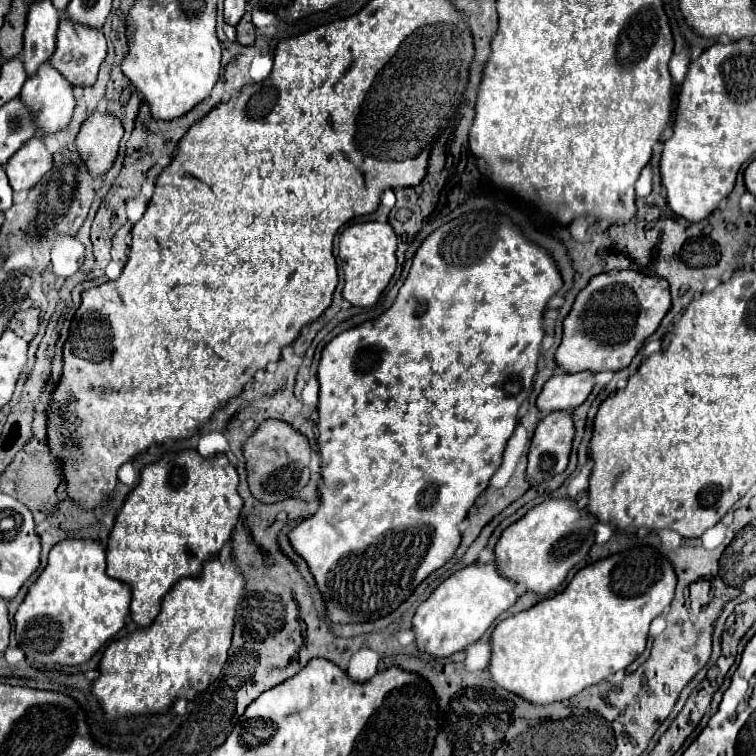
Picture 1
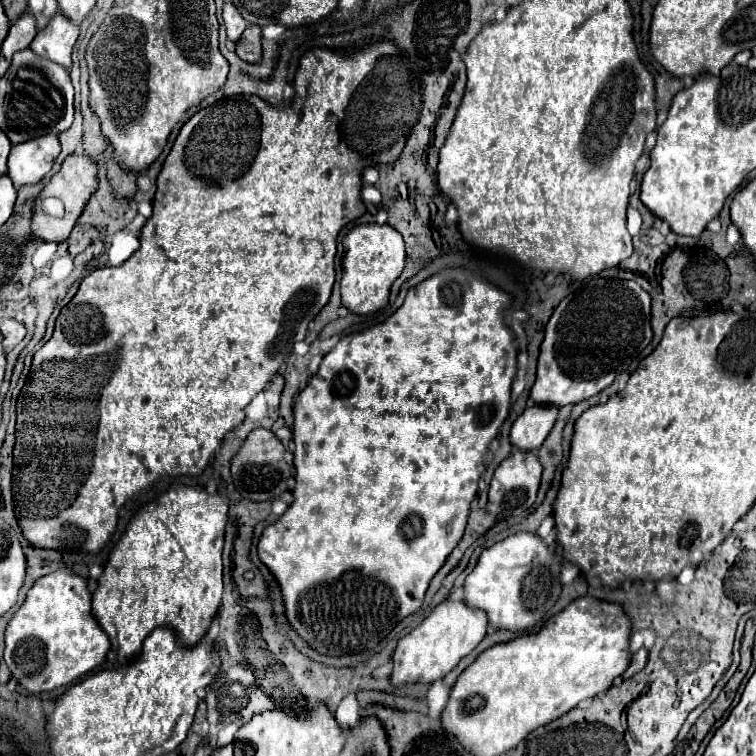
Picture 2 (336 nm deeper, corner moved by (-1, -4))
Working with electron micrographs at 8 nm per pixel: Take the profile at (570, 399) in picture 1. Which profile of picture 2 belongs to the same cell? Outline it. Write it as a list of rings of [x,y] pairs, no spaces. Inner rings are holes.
[[[539,403],[529,405],[513,423],[511,443],[517,449],[531,451],[541,447],[541,443],[551,433],[559,415],[559,407],[541,407]]]

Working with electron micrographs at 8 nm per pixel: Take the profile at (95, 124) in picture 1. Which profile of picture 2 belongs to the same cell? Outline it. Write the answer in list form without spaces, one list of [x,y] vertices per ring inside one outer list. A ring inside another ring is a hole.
[[[69,155],[63,161],[59,173],[55,173],[51,177],[51,181],[41,191],[41,195],[39,195],[37,203],[35,203],[33,223],[31,223],[31,231],[33,231],[35,237],[39,237],[43,241],[55,241],[55,243],[65,241],[69,237],[69,233],[75,227],[77,219],[81,217],[87,201],[91,199],[91,195],[99,187],[97,171],[99,171],[99,167],[89,155]]]

